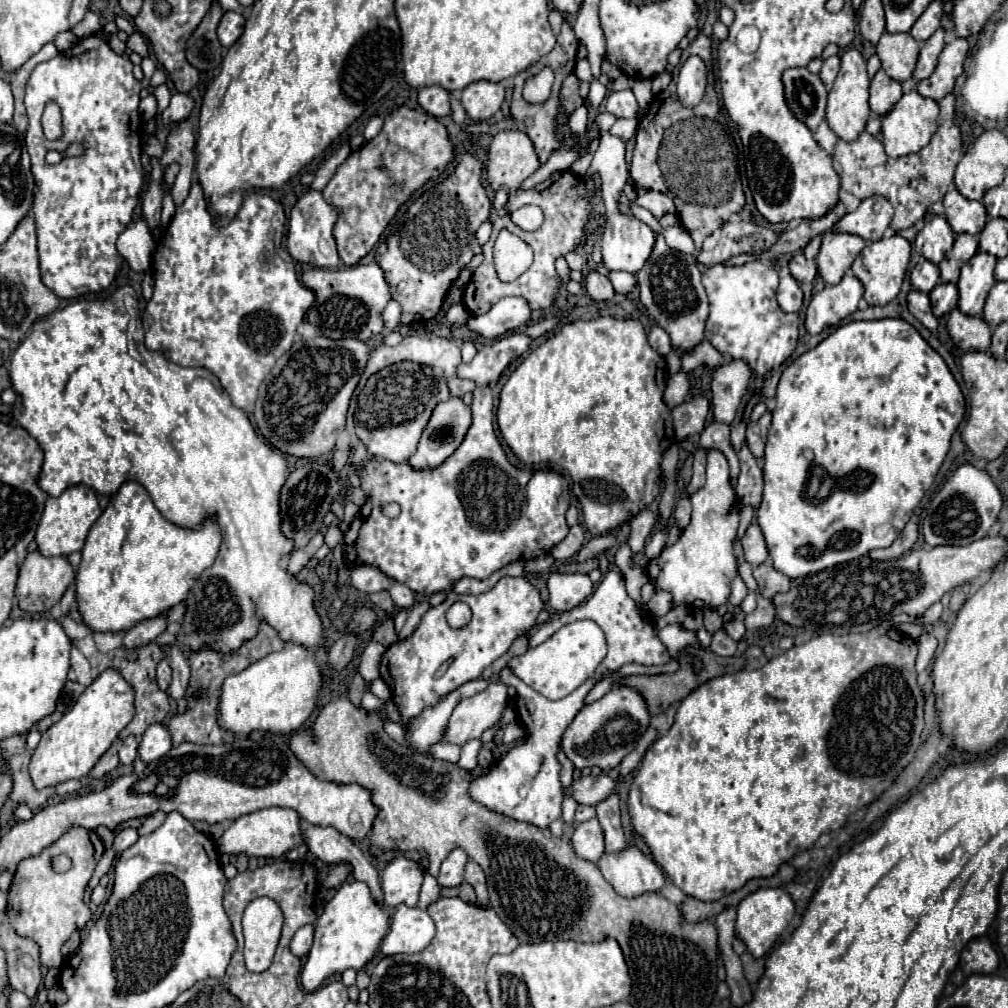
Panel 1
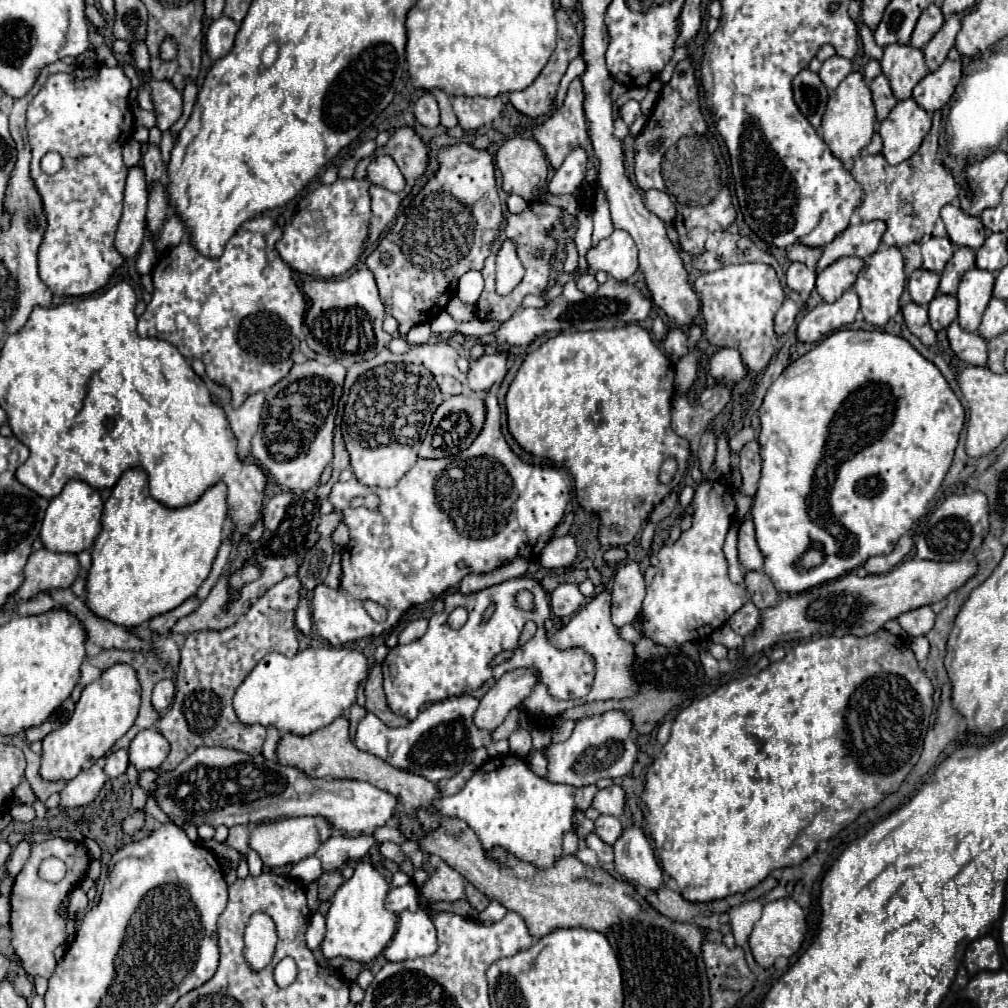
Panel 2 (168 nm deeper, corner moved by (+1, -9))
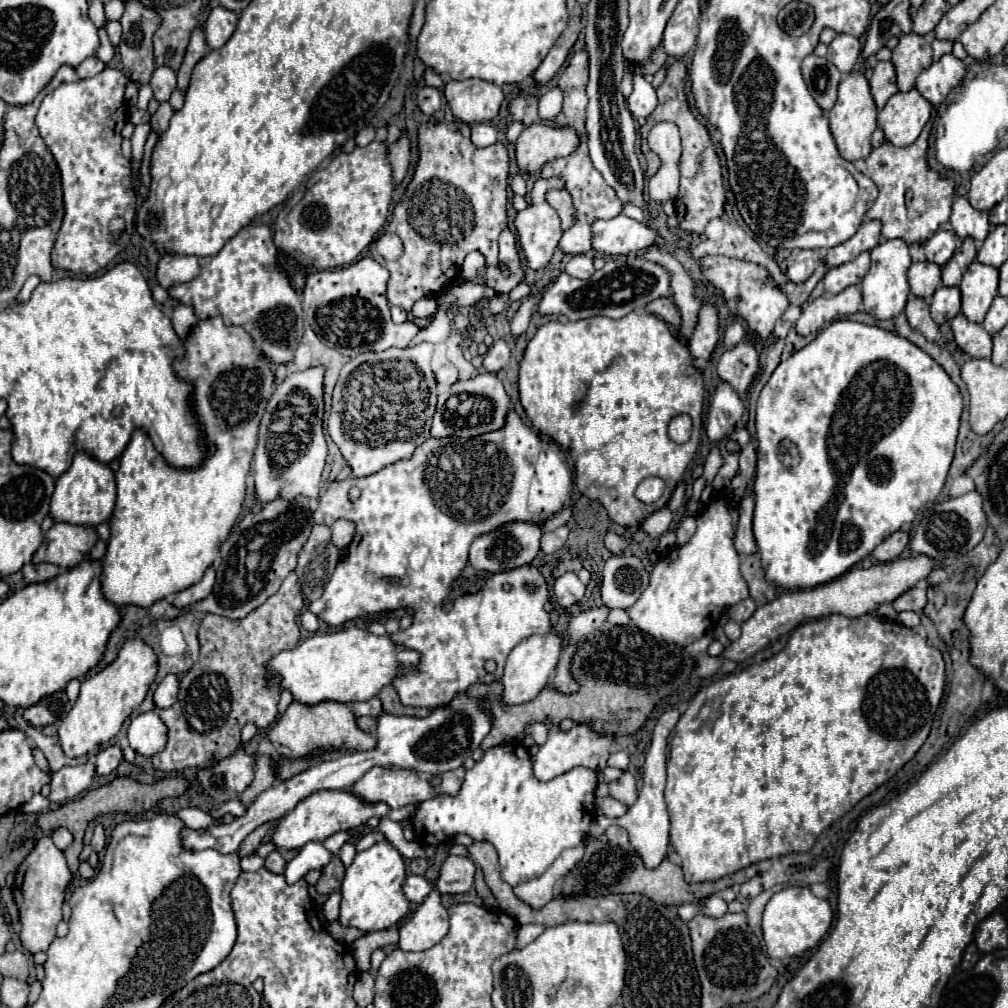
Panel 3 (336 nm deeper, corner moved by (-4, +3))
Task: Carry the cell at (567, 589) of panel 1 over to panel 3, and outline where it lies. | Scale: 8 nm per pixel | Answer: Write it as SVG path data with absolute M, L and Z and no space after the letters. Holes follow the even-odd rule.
M567 572L555 580L553 594L555 594L561 608L569 608L585 596L585 586L581 584L581 580L573 572Z

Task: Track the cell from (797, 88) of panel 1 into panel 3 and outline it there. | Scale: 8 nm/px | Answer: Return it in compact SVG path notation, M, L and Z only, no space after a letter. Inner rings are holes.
M809 54L803 60L801 70L803 70L803 78L807 82L811 96L827 112L835 104L837 86L841 82L843 74L831 62L827 62L825 58L819 58L815 54Z

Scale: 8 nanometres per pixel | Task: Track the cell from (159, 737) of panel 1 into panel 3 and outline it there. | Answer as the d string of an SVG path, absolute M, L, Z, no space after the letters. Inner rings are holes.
M143 712L131 720L127 730L129 746L141 756L153 756L167 744L167 726L157 712Z

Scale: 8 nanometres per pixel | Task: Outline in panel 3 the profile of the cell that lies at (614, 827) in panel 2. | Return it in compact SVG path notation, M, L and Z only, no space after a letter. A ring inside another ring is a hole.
M605 796L605 798L597 798L597 814L603 814L607 818L619 818L627 812L627 806L621 804L619 800L615 800L613 796Z

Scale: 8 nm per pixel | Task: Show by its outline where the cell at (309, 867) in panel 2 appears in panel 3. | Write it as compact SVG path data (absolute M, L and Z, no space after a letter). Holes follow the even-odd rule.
M309 842L301 848L301 852L287 864L285 870L285 880L289 884L295 884L297 880L301 880L309 870L321 870L323 866L329 864L331 860L331 852L323 848L321 842Z

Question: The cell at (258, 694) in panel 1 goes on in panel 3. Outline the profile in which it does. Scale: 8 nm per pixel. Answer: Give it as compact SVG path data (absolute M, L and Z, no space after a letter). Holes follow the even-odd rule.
M351 626L339 632L313 634L297 644L293 650L279 652L267 662L269 674L281 674L283 688L293 692L293 698L301 704L317 704L321 700L335 702L361 702L379 694L379 690L391 684L403 668L417 668L419 652L395 646L389 634L375 636L369 630Z

